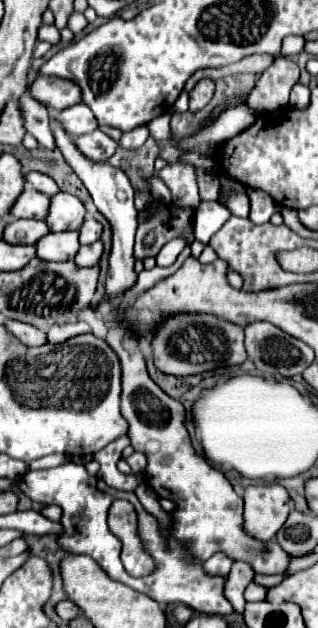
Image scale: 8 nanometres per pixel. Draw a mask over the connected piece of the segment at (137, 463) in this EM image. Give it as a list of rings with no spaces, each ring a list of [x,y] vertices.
[[[134,452],[129,458],[126,459],[126,462],[135,474],[143,474],[147,466],[146,456],[140,452]]]

